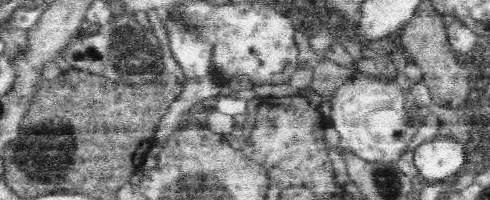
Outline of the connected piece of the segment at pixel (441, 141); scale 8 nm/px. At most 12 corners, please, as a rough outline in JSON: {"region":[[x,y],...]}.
{"region":[[437,134],[412,153],[420,178],[457,178],[466,146]]}

